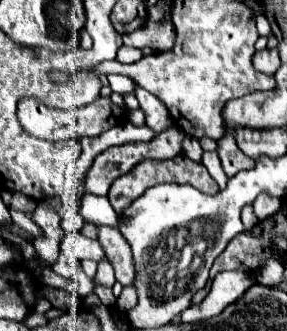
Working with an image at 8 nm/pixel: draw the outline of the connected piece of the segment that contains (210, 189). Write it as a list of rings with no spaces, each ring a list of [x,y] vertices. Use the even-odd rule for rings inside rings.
[[[177,154],[175,158],[171,160],[143,160],[135,166],[135,170],[131,170],[129,174],[125,174],[123,178],[117,178],[111,188],[109,188],[109,200],[111,200],[111,206],[115,208],[117,214],[123,214],[123,210],[127,206],[131,206],[131,202],[135,198],[139,198],[147,188],[155,186],[155,184],[165,184],[165,182],[173,182],[173,184],[191,184],[193,188],[201,190],[201,192],[207,192],[207,194],[217,194],[219,192],[219,186],[217,182],[209,176],[207,168],[199,162],[193,162],[191,158],[183,156],[183,154]]]

